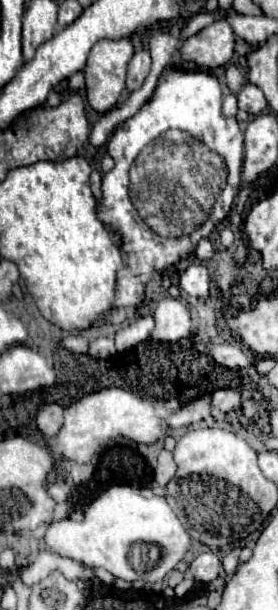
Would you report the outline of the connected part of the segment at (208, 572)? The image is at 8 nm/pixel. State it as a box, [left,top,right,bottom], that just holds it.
[191,552,223,584]

